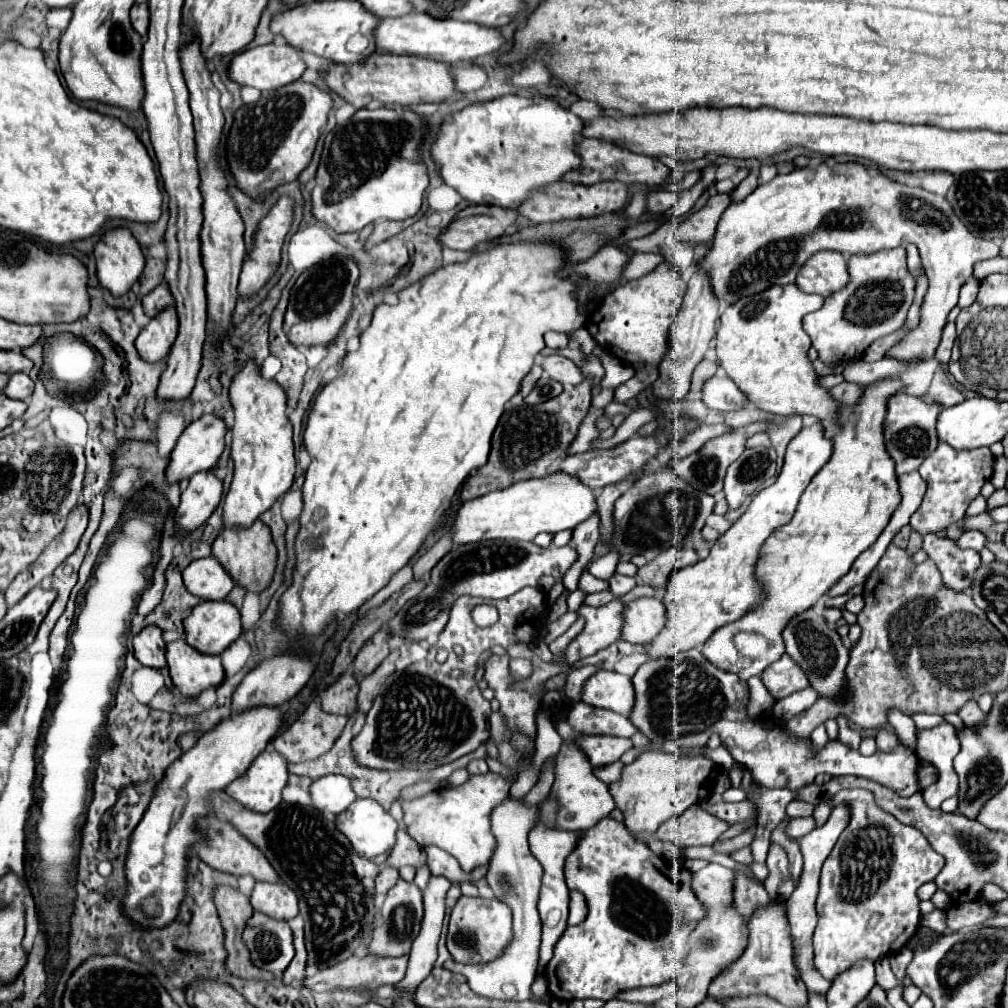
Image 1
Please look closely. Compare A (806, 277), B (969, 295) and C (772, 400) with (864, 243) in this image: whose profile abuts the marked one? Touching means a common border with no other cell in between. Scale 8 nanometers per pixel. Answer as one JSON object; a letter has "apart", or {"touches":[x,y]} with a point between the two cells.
{"A":{"touches":[812,255]},"B":{"touches":[960,289]},"C":{"touches":[761,292]}}

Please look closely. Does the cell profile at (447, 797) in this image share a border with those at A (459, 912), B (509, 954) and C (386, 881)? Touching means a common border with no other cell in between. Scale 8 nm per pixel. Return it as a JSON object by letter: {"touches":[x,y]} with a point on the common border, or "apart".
{"A":"apart","B":{"touches":[490,827]},"C":"apart"}

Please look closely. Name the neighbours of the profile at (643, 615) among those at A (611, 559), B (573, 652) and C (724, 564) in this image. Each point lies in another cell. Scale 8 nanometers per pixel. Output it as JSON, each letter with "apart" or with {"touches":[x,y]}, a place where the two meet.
{"A":"apart","B":{"touches":[621,620]},"C":{"touches":[664,621]}}

